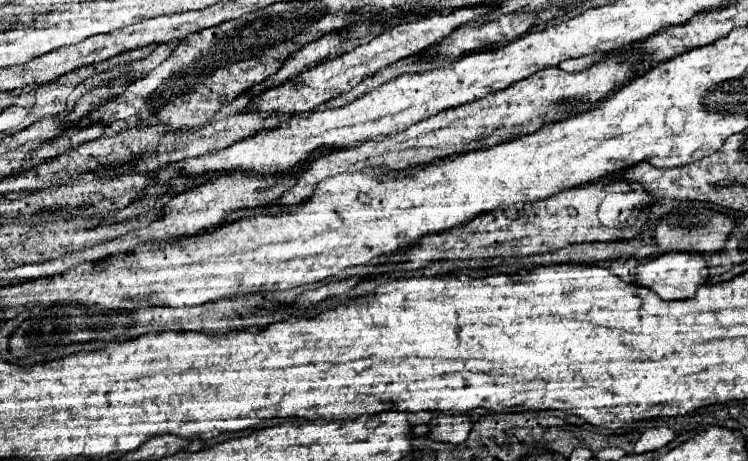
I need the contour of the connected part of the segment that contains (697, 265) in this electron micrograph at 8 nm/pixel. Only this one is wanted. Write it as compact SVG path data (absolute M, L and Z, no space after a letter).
M667 252L655 258L645 258L645 262L639 262L635 284L653 290L663 300L685 300L685 298L693 298L697 286L707 282L707 278L709 278L709 270L705 260L699 254Z

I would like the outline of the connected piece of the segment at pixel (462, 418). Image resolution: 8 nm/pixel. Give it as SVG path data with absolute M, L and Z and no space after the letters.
M439 414L437 418L431 420L431 436L429 438L461 444L467 440L471 428L473 428L473 420L467 414L455 414L455 416Z

